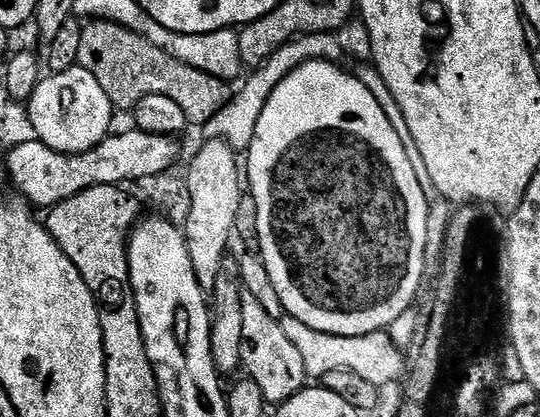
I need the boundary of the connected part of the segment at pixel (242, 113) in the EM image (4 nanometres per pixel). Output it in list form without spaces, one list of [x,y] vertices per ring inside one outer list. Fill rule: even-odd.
[[[310,33],[304,37],[295,37],[289,43],[282,45],[265,64],[260,65],[250,74],[251,78],[240,89],[234,90],[227,105],[221,107],[221,111],[217,111],[217,115],[213,115],[213,119],[209,119],[207,125],[202,126],[201,133],[204,133],[202,136],[225,141],[236,151],[246,151],[257,131],[257,119],[261,119],[261,111],[265,111],[265,103],[269,103],[269,95],[277,91],[285,75],[297,71],[297,67],[310,61],[342,62],[343,45],[337,38],[335,33]]]

